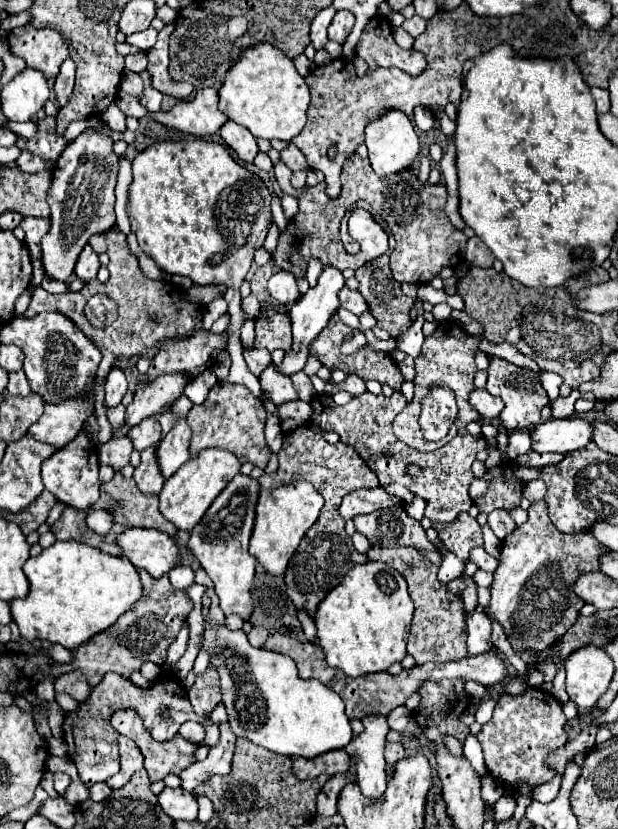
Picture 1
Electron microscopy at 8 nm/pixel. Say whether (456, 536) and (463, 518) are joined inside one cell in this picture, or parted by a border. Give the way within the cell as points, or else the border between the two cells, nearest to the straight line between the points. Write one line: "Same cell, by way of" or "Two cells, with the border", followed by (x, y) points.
Same cell, by way of (466, 524)

